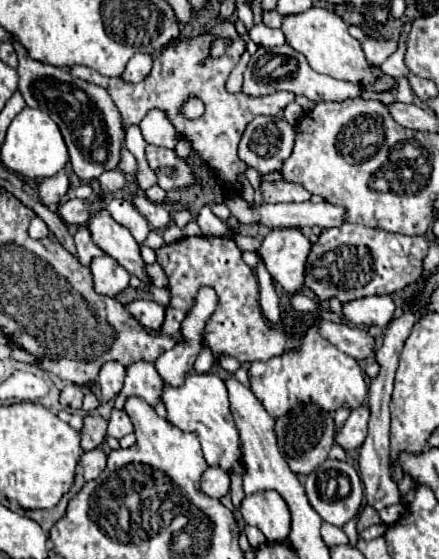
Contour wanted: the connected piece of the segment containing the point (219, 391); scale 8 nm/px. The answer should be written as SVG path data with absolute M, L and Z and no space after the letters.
M188 374L184 386L172 388L164 386L162 402L166 404L168 410L168 420L178 426L184 432L196 432L202 444L204 458L210 466L218 466L226 470L228 474L246 474L246 462L242 458L242 446L240 446L240 436L236 430L236 424L232 420L230 412L230 402L228 402L228 390L222 378L216 374Z

